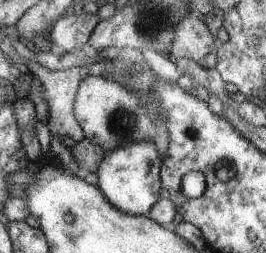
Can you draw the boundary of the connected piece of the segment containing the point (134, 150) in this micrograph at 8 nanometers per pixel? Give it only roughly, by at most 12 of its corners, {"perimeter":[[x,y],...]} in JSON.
{"perimeter":[[152,141],[104,155],[98,185],[114,207],[147,216],[160,197]]}

